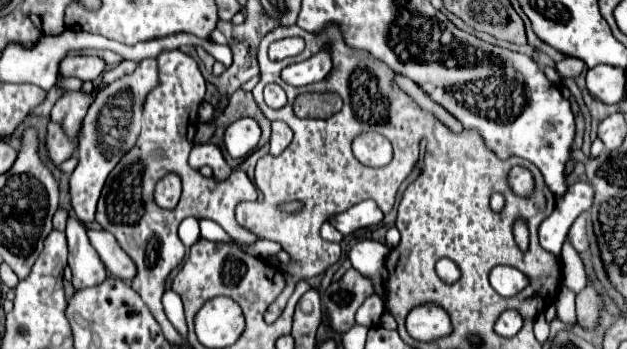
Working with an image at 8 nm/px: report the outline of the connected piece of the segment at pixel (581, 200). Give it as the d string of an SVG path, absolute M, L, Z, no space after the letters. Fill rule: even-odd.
M579 181L569 185L565 195L557 197L555 209L539 227L541 247L559 257L571 223L577 219L581 211L591 209L591 201L593 201L593 187L589 183Z

